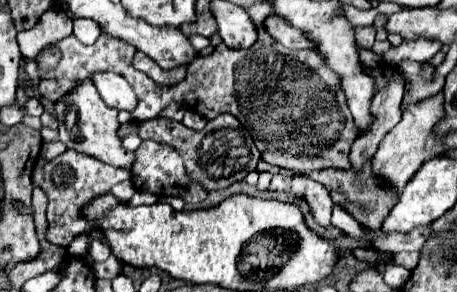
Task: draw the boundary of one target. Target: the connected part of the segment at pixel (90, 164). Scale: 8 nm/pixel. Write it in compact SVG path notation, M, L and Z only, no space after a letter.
M67 150L61 156L49 160L43 168L43 174L33 176L33 180L47 192L49 206L47 206L47 240L57 246L67 246L67 242L81 234L87 226L87 218L83 216L85 204L95 200L97 196L103 196L111 192L111 188L123 180L131 178L125 168L113 168L111 164L105 164L93 156L85 156L77 150Z

